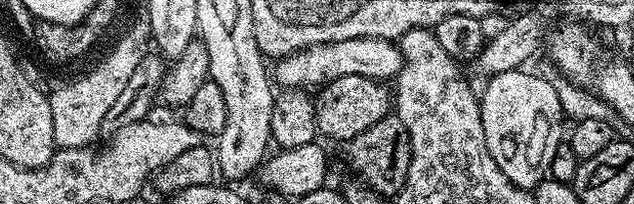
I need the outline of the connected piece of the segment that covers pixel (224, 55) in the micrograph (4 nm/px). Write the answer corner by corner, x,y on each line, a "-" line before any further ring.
208,19
208,23
197,26
199,38
206,45
206,53
209,54
210,69
209,80
222,91
222,97
226,102
226,122
222,133
216,137
218,147
214,149
214,159
217,170
230,183
235,183
253,170
253,173
263,164
267,156
266,149
270,147
272,136
272,125
275,122
275,92
268,72
266,73
265,56
258,49
256,38
251,27
228,27
223,19

